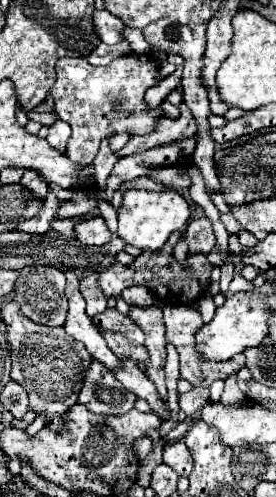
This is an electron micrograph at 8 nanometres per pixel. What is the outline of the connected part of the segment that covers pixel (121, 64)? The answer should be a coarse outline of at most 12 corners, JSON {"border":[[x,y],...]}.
{"border":[[151,55],[105,67],[59,59],[51,89],[73,129],[71,161],[93,163],[103,137],[145,135],[163,109]]}

